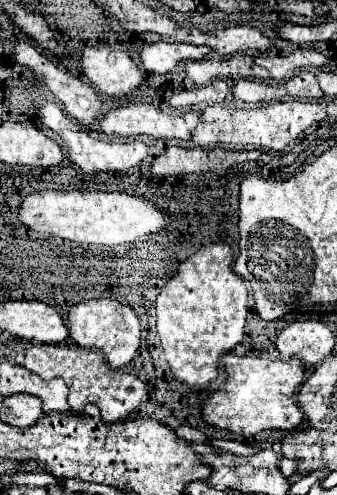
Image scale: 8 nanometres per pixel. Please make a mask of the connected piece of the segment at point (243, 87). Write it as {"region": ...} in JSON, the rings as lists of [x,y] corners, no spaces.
{"region":[[[239,79],[233,85],[233,95],[247,103],[259,103],[259,101],[271,101],[271,85],[263,81],[247,81]]]}

